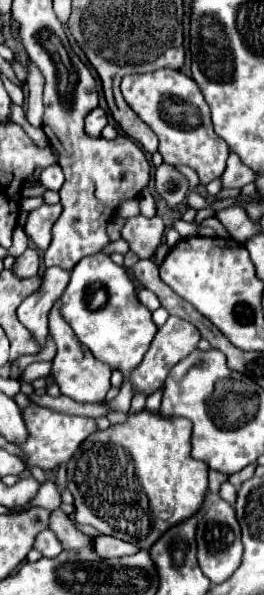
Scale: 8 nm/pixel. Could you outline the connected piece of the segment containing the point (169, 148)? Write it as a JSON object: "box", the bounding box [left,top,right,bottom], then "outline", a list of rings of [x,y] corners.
{"box":[122,68,228,186],"outline":[[[160,68],[146,74],[130,74],[122,78],[122,96],[126,104],[158,136],[158,152],[162,154],[166,164],[190,166],[200,176],[202,186],[222,176],[228,158],[228,144],[212,130],[210,108],[198,84],[190,76],[174,68]]]}

